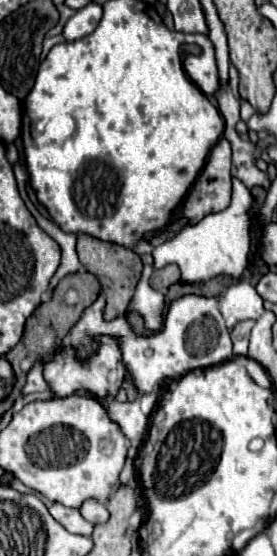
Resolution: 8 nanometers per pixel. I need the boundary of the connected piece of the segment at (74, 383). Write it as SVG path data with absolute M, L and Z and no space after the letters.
M99 338L99 354L95 354L89 362L79 364L75 360L75 352L73 348L65 346L61 352L57 354L53 362L45 364L45 380L49 384L49 390L53 392L55 398L67 398L79 390L87 390L89 394L97 396L97 398L105 398L105 396L117 396L121 384L123 384L123 376L125 376L125 366L121 362L121 350L117 346L117 342L113 338Z

